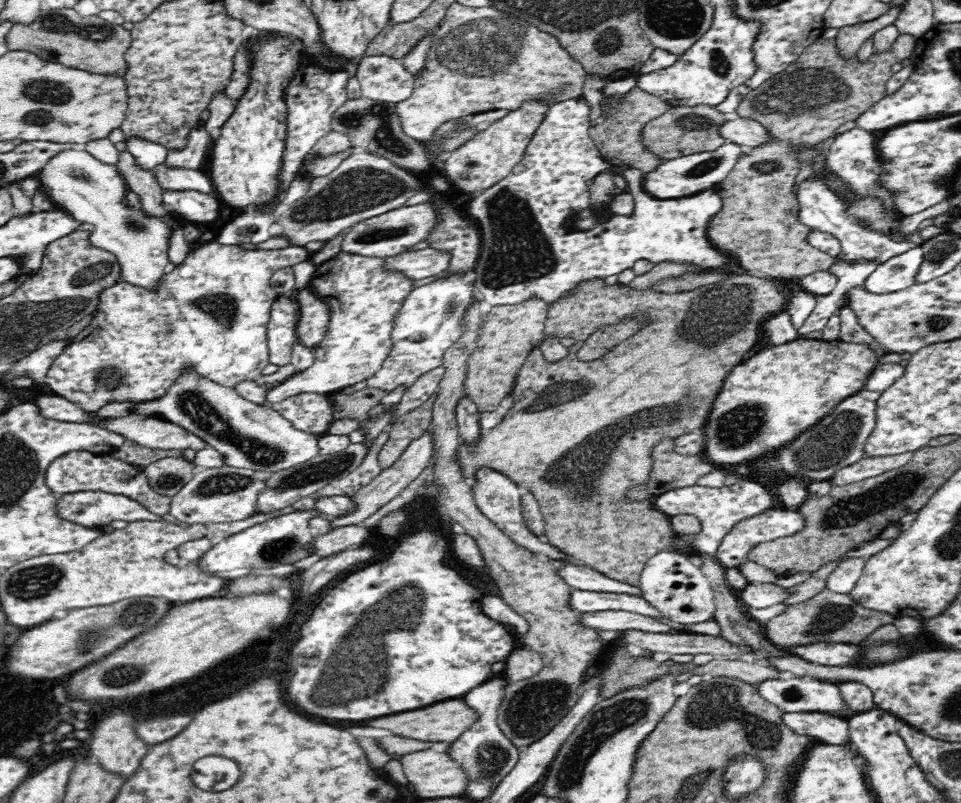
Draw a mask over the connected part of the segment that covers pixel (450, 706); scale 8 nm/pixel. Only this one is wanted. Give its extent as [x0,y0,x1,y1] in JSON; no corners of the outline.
[364,700,478,743]

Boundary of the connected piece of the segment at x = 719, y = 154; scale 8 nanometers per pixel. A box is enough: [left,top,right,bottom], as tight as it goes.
[642,142,751,200]

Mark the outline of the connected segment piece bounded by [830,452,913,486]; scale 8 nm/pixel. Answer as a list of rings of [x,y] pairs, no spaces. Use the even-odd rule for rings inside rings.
[[[906,452],[894,456],[876,456],[876,458],[863,458],[851,466],[839,469],[830,480],[832,485],[846,486],[866,480],[880,473],[886,473],[905,466],[913,453]]]

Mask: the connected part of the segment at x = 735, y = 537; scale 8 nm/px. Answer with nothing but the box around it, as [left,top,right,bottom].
[714,507,804,567]

